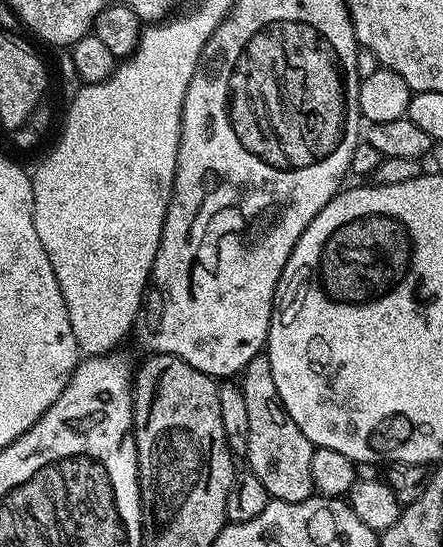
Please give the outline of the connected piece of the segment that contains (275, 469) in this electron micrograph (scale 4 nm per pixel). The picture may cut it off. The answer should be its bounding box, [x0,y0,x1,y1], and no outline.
[240,353,315,503]

